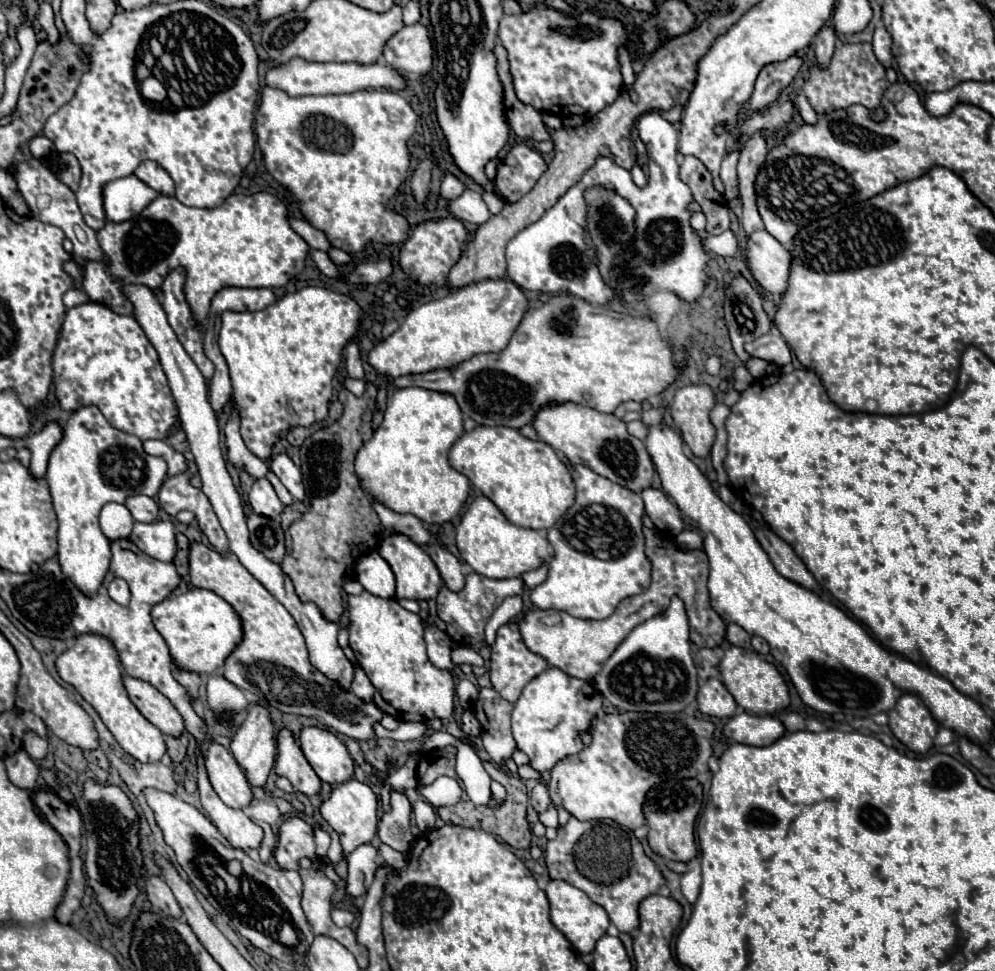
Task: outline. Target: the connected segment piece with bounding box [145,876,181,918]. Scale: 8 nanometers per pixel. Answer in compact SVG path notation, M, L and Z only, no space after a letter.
M149 876L145 882L145 892L147 892L153 908L165 912L167 916L181 918L181 908L177 904L171 888L165 884L165 880L161 880L159 876Z

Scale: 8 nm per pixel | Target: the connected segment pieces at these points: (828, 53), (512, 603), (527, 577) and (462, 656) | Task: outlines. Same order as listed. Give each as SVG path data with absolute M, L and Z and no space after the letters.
M833 26L821 28L819 34L815 36L813 44L815 44L815 56L817 56L819 66L827 66L827 62L831 60L833 50L835 50L835 40L837 40L837 34L835 34Z
M509 596L507 600L503 600L503 604L493 612L493 616L491 616L491 620L487 622L487 628L485 628L485 640L487 640L489 646L495 642L497 630L499 630L503 624L515 620L515 616L521 614L521 608L523 608L521 596Z
M545 562L545 564L539 566L537 570L525 572L525 574L523 574L523 582L525 582L529 588L537 588L537 586L547 578L547 570L549 570L549 566L547 566L547 562Z
M459 646L453 649L451 658L455 665L469 664L471 666L484 666L485 664L479 653L466 646Z

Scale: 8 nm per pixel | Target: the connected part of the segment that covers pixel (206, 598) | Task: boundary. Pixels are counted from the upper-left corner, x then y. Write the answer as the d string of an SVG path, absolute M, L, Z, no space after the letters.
M193 588L179 596L173 594L155 604L151 618L157 632L165 638L173 662L179 664L179 668L187 672L199 672L201 676L219 670L243 636L241 620L235 610L217 594L199 588Z

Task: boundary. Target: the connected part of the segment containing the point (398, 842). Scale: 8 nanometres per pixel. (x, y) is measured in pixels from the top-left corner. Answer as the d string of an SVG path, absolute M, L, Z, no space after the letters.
M391 792L391 806L393 806L393 810L389 814L381 816L379 826L377 826L377 834L379 834L381 842L407 854L413 840L415 840L409 830L411 828L411 822L409 822L411 804L405 794Z

